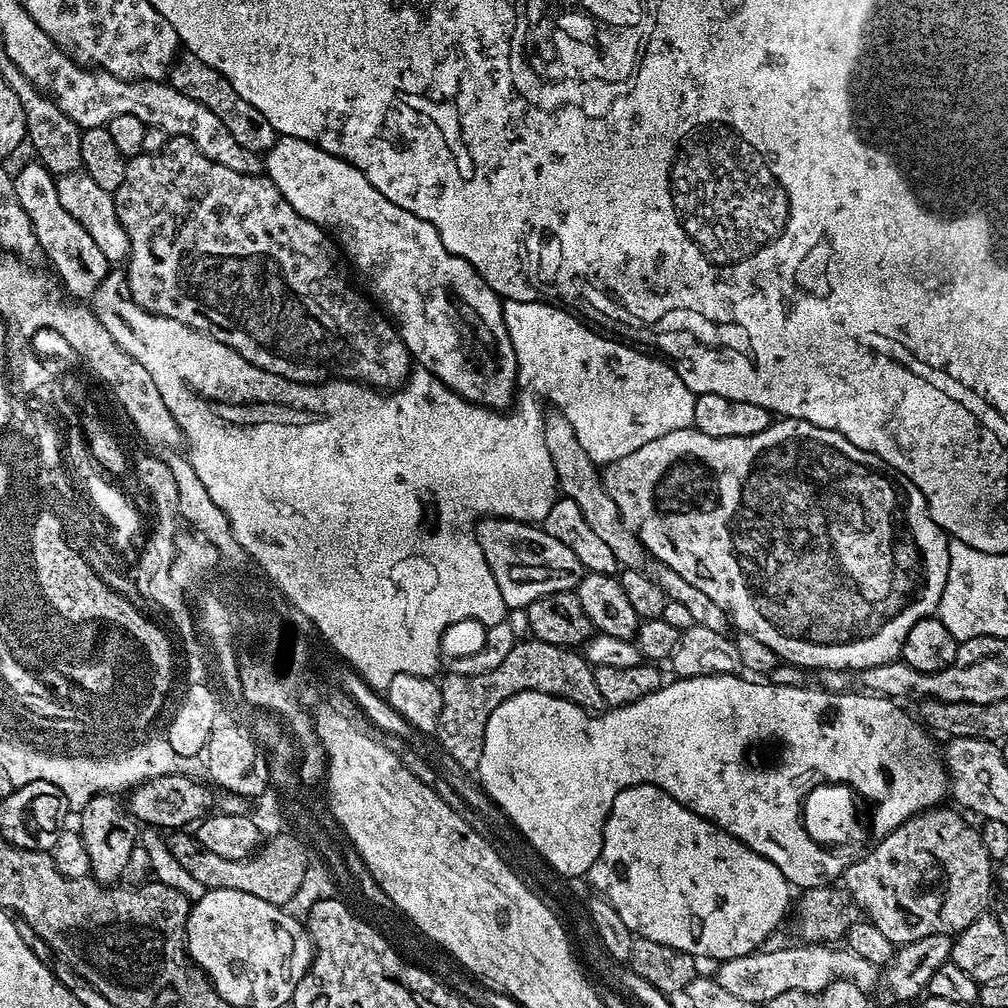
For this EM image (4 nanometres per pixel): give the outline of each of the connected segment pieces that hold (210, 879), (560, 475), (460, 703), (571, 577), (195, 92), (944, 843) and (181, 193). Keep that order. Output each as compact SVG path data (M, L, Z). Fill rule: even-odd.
M176 830L167 837L170 854L174 854L180 872L184 871L192 880L204 884L205 889L225 888L226 890L242 890L242 894L254 894L254 898L262 898L262 902L288 906L288 903L300 892L304 884L304 875L308 872L309 849L305 841L299 836L267 837L266 842L251 856L235 860L234 858L221 858L214 854L214 850L206 850L202 842L198 842L195 835L188 830Z
M555 410L544 412L544 441L554 462L559 491L567 499L573 500L578 505L578 510L582 510L582 515L593 528L594 534L598 534L598 538L602 538L602 542L610 546L617 565L643 569L644 560L646 561L644 545L640 543L640 538L635 531L624 523L618 506L614 506L614 498L610 498L606 490L601 469L590 458L590 454L582 450L582 442L578 442L578 434L574 434L574 426L570 426L570 422L566 422L566 418L560 412Z
M535 638L517 639L516 645L506 654L506 658L494 670L486 674L463 676L453 671L452 676L439 681L442 690L442 714L434 733L440 739L439 747L450 754L459 766L467 770L479 769L484 745L486 722L494 710L506 698L519 692L545 692L558 698L566 698L580 708L600 710L605 707L604 699L594 682L593 665L584 659L579 651Z
M484 518L475 525L474 531L478 546L482 546L482 554L490 566L490 574L494 574L494 582L498 582L505 609L524 610L530 602L546 598L546 594L573 591L586 575L582 562L578 562L558 538L550 538L543 527L518 520Z
M181 55L173 63L170 83L174 90L178 90L186 98L194 98L194 102L202 102L202 106L209 108L213 114L218 114L222 126L226 126L226 130L234 134L234 142L238 142L238 146L246 151L266 154L276 144L278 134L274 126L266 122L262 110L254 110L254 106L250 106L250 102L246 102L242 94L234 90L234 86L230 86L230 82L221 72L206 66L206 62L202 62L197 56Z
M944 807L925 808L924 811L917 812L906 822L902 822L902 826L875 841L867 855L848 866L846 887L857 909L895 946L918 942L918 938L930 938L930 934L952 936L961 932L963 928L970 926L970 922L974 922L974 918L985 915L988 895L992 888L994 892L994 862L986 854L986 846L982 846L979 831L975 827L971 828L955 807ZM943 872L948 875L948 904L944 904L943 898L936 892L920 896L924 876L928 880L936 880Z
M174 136L169 138L166 146L158 154L141 154L128 160L126 178L122 178L122 186L118 186L114 199L118 218L130 238L130 250L126 261L128 289L133 302L142 306L142 310L152 312L155 316L170 318L174 322L182 322L195 332L213 336L218 342L242 354L246 362L258 366L263 372L280 376L290 382L323 384L325 380L352 380L355 384L363 384L377 390L395 390L403 388L404 383L408 381L408 373L412 371L414 361L408 355L400 333L396 331L396 325L379 307L374 306L367 295L359 296L348 285L348 280L344 277L344 268L340 265L342 252L335 239L314 222L302 218L302 214L298 214L298 210L294 210L294 206L286 202L282 190L278 190L278 186L274 186L274 182L268 179L267 175L238 174L238 170L218 166L218 162L206 158L206 154L202 154L202 150L198 150L198 146L194 146L190 138Z

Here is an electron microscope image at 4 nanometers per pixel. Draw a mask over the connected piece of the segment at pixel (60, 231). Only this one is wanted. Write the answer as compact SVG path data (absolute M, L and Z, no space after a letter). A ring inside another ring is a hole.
M31 162L14 176L14 190L18 194L18 202L22 202L22 210L30 218L34 226L34 234L40 243L43 259L52 260L58 275L64 279L64 288L77 301L87 301L98 290L100 283L107 278L110 261L102 250L98 250L94 238L86 234L86 230L62 207L58 199L56 180L39 162Z

